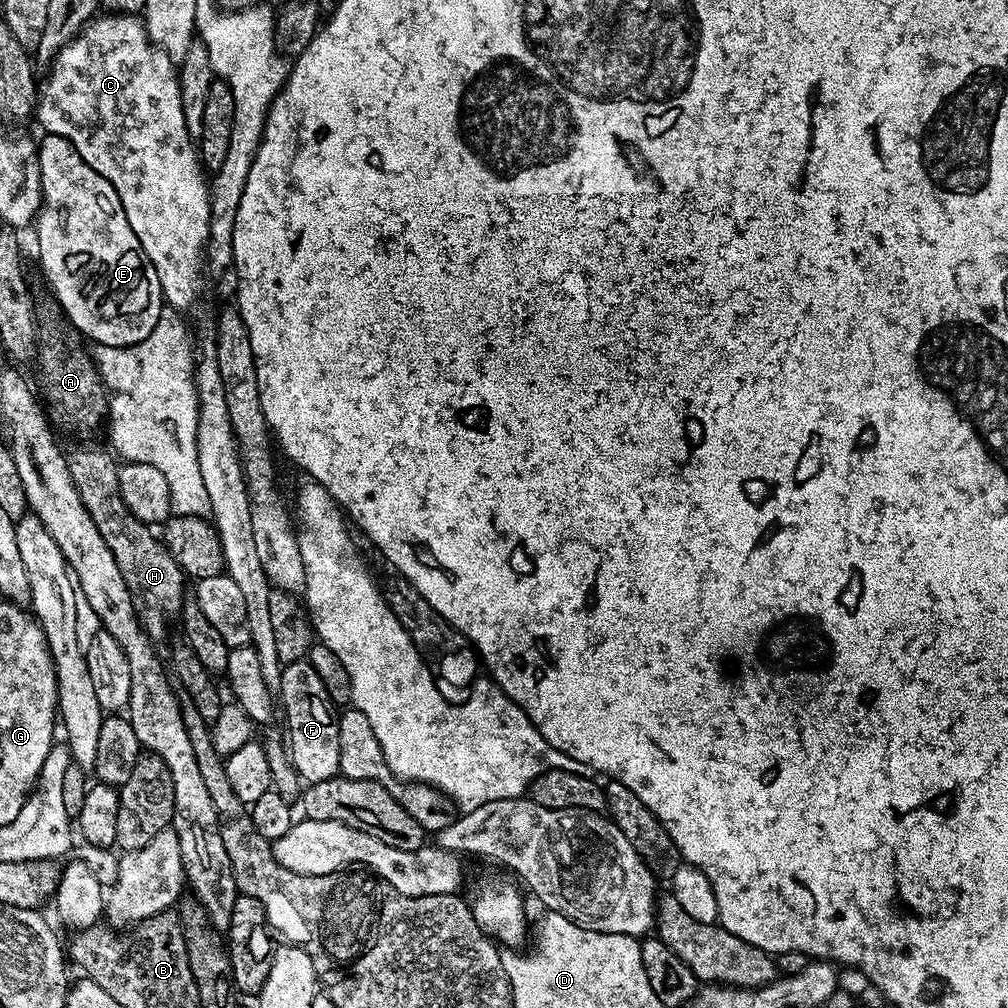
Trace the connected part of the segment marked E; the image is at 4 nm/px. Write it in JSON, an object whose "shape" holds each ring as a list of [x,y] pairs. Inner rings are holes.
{"shape":[[[45,135],[38,144],[40,154],[40,181],[43,201],[34,221],[36,248],[40,251],[40,268],[56,295],[62,311],[68,320],[96,346],[129,348],[142,342],[158,326],[160,313],[165,311],[166,301],[158,274],[138,242],[138,234],[130,230],[126,222],[126,210],[118,198],[118,190],[98,174],[81,158],[78,150],[66,138]]]}

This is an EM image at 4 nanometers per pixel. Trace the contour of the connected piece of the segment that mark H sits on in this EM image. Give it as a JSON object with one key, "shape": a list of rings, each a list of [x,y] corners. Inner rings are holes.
{"shape":[[[78,446],[66,454],[70,476],[78,488],[82,504],[94,521],[99,534],[106,541],[106,546],[114,555],[114,562],[122,573],[127,590],[133,596],[136,616],[148,638],[161,642],[168,634],[170,622],[183,611],[186,593],[186,577],[174,557],[169,554],[163,543],[152,534],[153,529],[134,518],[129,508],[122,502],[118,490],[119,463],[109,449],[96,446]]]}

